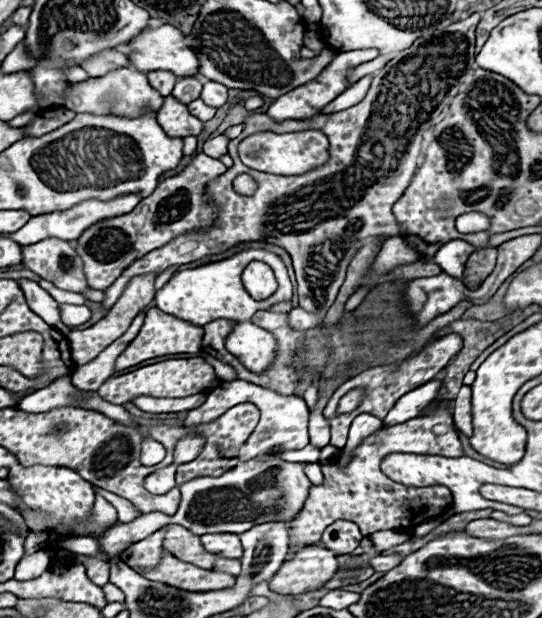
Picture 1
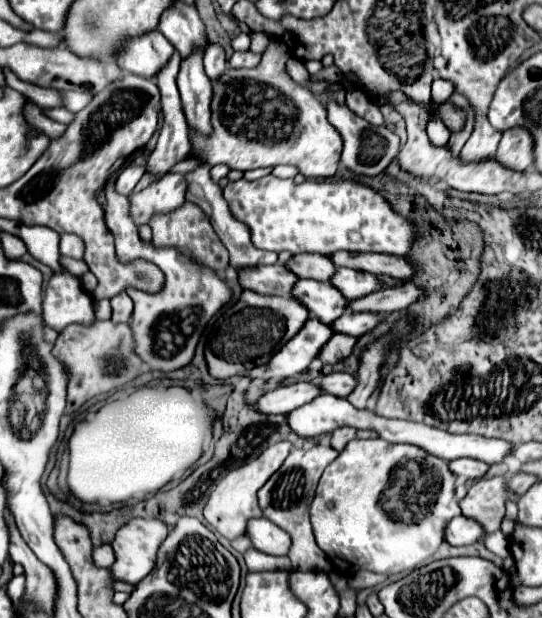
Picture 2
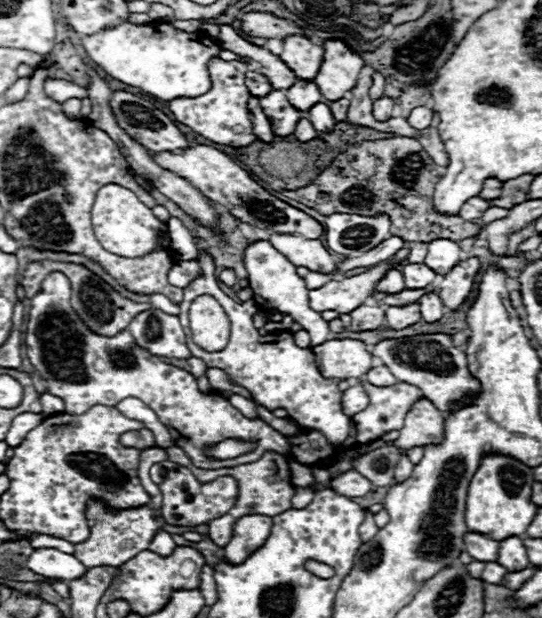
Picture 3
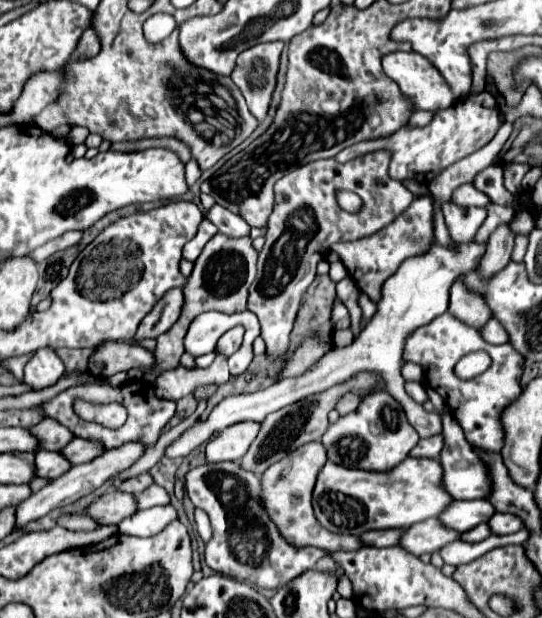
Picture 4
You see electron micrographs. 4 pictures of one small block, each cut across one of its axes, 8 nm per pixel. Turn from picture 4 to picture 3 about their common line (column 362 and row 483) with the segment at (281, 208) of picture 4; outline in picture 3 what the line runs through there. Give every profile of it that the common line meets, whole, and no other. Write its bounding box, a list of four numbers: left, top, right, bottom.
[150,460,238,526]

